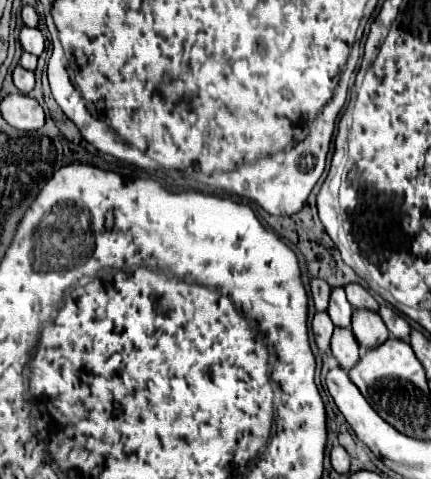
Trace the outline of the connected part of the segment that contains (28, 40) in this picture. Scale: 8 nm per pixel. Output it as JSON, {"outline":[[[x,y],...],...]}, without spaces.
{"outline":[[[23,26],[21,28],[21,34],[19,34],[19,40],[21,40],[21,46],[25,52],[31,52],[35,56],[39,56],[43,52],[43,34],[39,28],[29,28],[29,26]]]}

